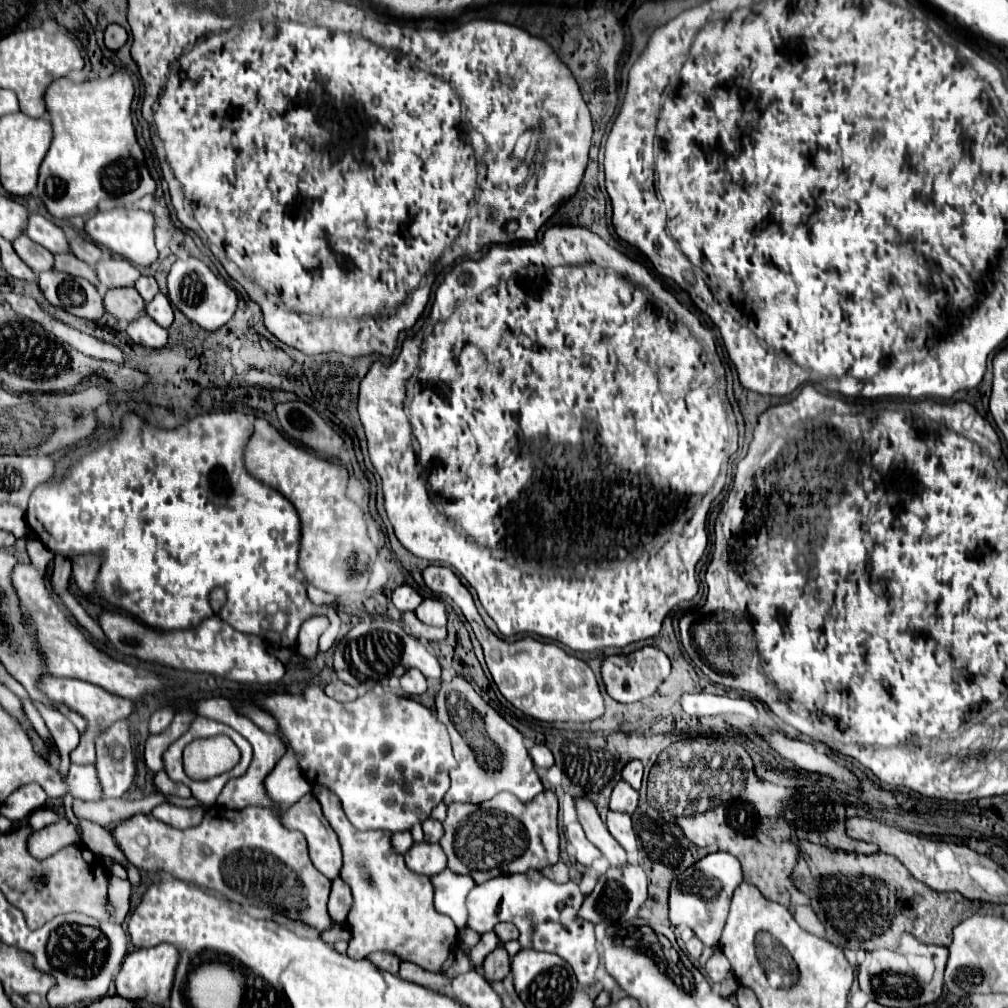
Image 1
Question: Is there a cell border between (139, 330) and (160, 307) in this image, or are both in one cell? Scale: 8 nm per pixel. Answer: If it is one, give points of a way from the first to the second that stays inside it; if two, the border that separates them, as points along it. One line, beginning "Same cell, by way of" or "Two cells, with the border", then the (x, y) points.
Two cells, with the border (146, 313), (148, 314), (148, 317), (151, 317), (153, 320), (155, 320), (155, 322), (157, 322), (159, 326), (162, 326), (164, 329), (169, 330)

